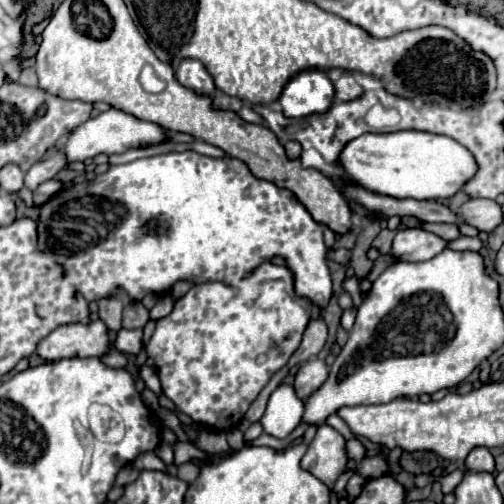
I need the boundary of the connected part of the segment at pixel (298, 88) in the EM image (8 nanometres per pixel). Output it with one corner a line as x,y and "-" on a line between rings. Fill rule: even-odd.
302,71
292,77
282,95
280,105
286,117
324,115
334,103
334,83
324,71

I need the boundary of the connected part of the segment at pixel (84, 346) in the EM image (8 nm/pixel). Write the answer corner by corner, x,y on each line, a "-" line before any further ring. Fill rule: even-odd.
96,319
88,325
70,323
56,327
40,341
36,353
44,361
56,361
64,357
102,357
110,353
110,349
108,327
102,319

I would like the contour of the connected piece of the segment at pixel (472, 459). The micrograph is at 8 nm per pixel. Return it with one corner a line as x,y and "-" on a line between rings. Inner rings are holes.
476,447
470,451
470,455
464,461
464,467
472,473
492,473
494,471
494,459
486,447

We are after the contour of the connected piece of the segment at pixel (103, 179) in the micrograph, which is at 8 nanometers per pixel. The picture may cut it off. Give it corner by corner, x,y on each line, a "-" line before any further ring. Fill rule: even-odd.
182,151
182,153
166,153
166,155
154,155
154,157
144,157
144,159
136,159
132,163
124,163
124,165
112,165
106,173
98,175
92,181
86,183
76,183
70,187
64,187
60,193
56,193
50,201
46,201
40,207
40,221
38,221
38,247
40,251
54,263
60,263
70,277
70,283
76,285
80,289
80,293
84,295
86,301
92,299
100,299
106,295
114,295
118,293
124,299
134,299
140,301
146,293
164,293
168,291
178,279
190,279
194,283
204,283
204,281
222,281
222,283
234,283
236,277
248,277
252,275
252,271
264,263
266,259
272,257
282,257
286,259
286,267
292,271
294,275
294,289
300,297
310,299
312,303
316,303
318,307
324,307
332,295
332,279
330,279
330,271
328,271
328,259
326,259
326,245
322,239
322,225
318,225
310,213
306,211
306,207
296,199
296,195
292,195
292,191
288,189
280,189
276,187
272,181
266,179
258,179
250,173
250,169
234,157
222,157
222,159
214,159
214,157
206,157
194,151

